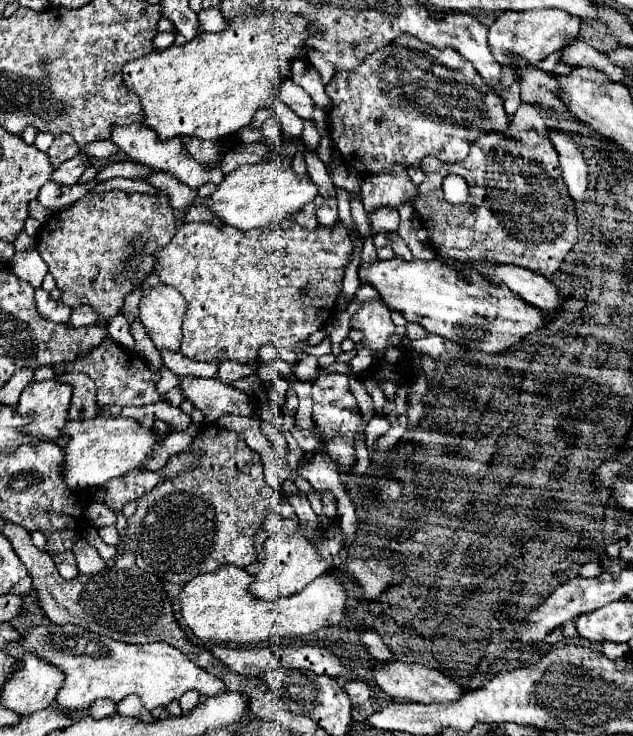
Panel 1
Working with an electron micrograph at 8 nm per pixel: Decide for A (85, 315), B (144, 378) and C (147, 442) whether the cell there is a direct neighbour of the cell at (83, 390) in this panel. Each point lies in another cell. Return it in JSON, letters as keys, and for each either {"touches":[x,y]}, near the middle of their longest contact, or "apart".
{"A":"apart","B":{"touches":[93,382]},"C":{"touches":[86,419]}}

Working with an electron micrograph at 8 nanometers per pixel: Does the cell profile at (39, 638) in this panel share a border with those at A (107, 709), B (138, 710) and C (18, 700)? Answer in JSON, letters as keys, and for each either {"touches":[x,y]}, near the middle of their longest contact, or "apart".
{"A":{"touches":[99,699]},"B":{"touches":[138,697]},"C":{"touches":[51,664]}}

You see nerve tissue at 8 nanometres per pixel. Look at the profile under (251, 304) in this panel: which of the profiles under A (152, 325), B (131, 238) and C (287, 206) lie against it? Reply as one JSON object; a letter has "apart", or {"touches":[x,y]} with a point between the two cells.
{"A":{"touches":[185,309]},"B":{"touches":[162,246]},"C":{"touches":[256,228]}}

